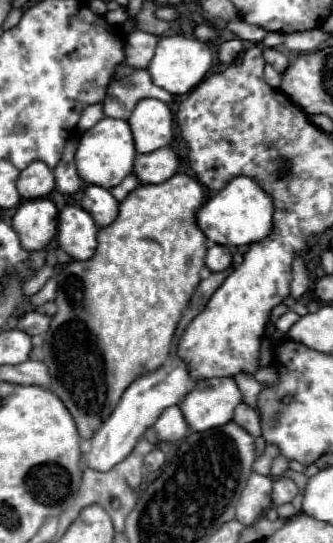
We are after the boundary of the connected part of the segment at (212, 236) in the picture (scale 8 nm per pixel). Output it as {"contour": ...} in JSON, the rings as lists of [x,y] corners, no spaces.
{"contour":[[[238,176],[226,188],[208,198],[208,202],[198,210],[196,220],[210,242],[222,246],[244,246],[260,242],[272,232],[272,214],[274,202],[270,194],[254,178]]]}

